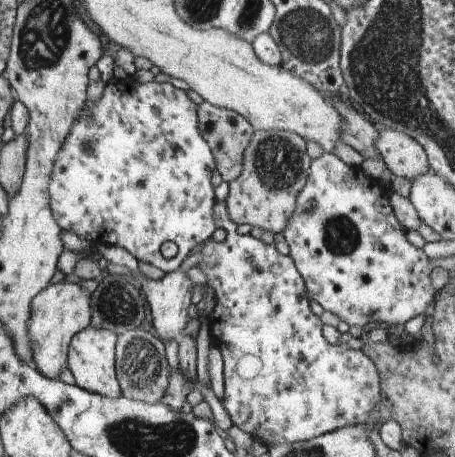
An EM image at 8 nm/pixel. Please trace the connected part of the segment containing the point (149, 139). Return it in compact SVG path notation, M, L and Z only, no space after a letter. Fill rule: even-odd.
M130 76L125 80L111 79L106 84L102 97L93 109L91 111L82 111L81 117L69 134L70 141L65 142L66 149L62 149L62 157L58 157L58 165L54 165L54 181L50 181L49 184L49 197L54 197L53 217L58 217L58 226L62 230L72 231L79 237L89 240L95 246L104 244L124 248L138 261L150 263L150 265L160 268L166 273L177 271L190 254L212 238L212 233L216 231L217 227L217 225L214 225L215 219L213 217L214 189L212 189L212 183L210 183L212 171L216 169L217 165L214 165L215 157L212 157L211 147L205 141L198 123L196 105L186 97L185 91L177 89L169 82L138 83ZM166 241L172 241L178 246L178 253L173 259L166 259L161 253L162 245Z

